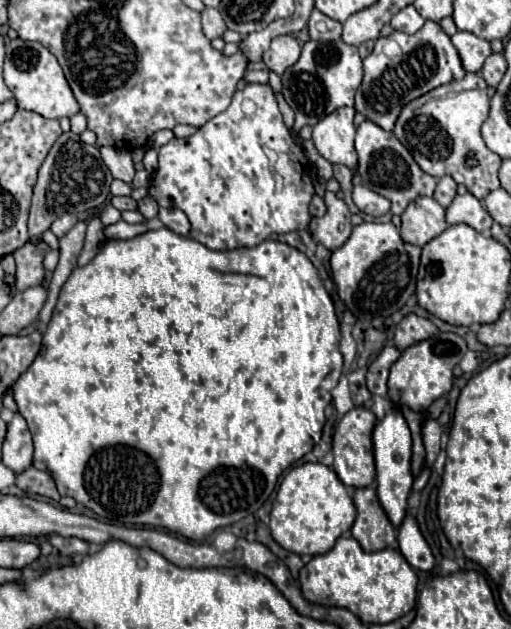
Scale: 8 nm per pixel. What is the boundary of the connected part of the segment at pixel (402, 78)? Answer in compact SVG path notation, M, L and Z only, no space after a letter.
M431 20L411 36L405 32L393 32L387 38L379 38L373 52L363 60L363 70L365 76L355 96L355 110L387 132L395 128L403 106L411 100L431 92L433 88L449 84L451 80L461 80L467 74L451 38L437 22Z

